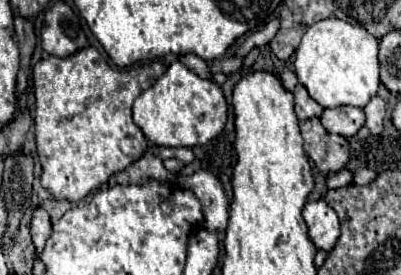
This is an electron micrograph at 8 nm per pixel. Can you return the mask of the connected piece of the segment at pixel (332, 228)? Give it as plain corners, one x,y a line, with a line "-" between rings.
320,198
314,202
306,202
302,216
308,224
308,234
314,246
330,252
340,236
340,220
336,212

